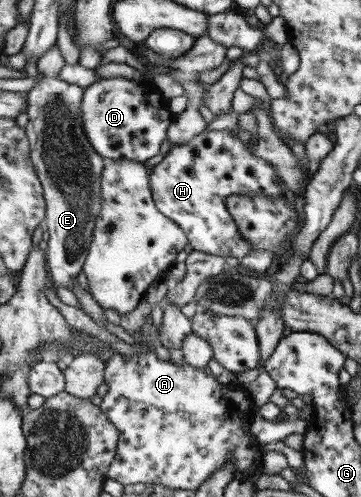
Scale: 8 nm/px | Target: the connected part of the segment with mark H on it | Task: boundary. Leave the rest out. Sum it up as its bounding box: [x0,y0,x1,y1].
[150,130,284,259]

